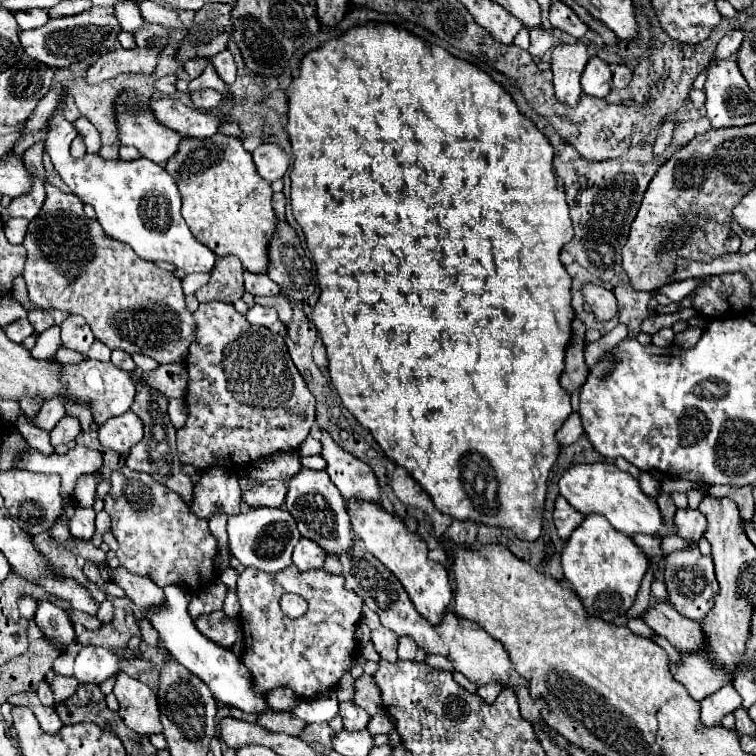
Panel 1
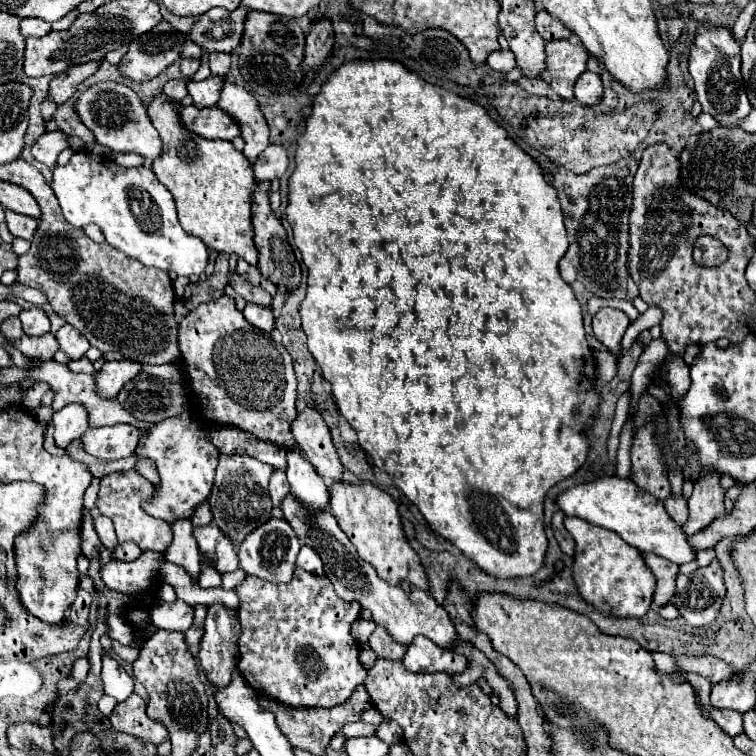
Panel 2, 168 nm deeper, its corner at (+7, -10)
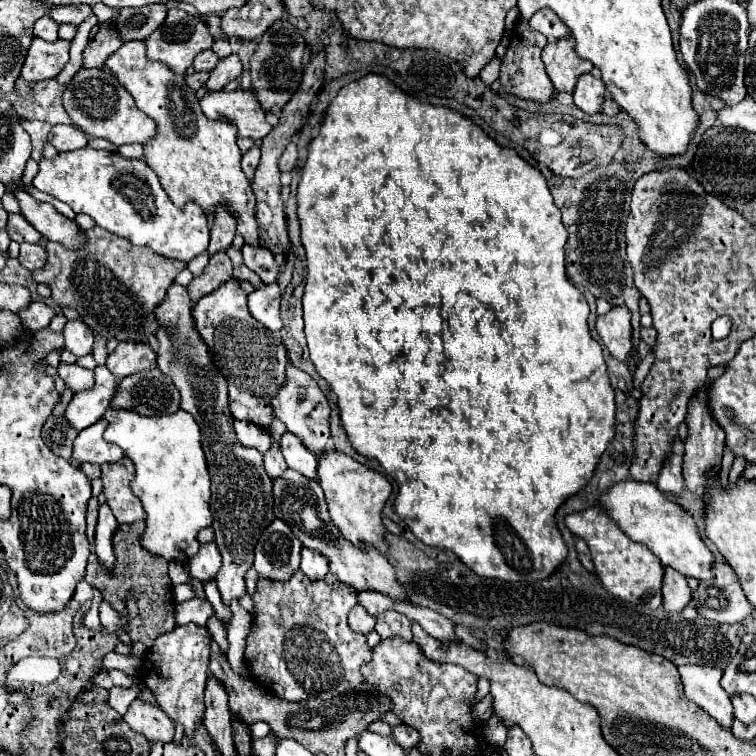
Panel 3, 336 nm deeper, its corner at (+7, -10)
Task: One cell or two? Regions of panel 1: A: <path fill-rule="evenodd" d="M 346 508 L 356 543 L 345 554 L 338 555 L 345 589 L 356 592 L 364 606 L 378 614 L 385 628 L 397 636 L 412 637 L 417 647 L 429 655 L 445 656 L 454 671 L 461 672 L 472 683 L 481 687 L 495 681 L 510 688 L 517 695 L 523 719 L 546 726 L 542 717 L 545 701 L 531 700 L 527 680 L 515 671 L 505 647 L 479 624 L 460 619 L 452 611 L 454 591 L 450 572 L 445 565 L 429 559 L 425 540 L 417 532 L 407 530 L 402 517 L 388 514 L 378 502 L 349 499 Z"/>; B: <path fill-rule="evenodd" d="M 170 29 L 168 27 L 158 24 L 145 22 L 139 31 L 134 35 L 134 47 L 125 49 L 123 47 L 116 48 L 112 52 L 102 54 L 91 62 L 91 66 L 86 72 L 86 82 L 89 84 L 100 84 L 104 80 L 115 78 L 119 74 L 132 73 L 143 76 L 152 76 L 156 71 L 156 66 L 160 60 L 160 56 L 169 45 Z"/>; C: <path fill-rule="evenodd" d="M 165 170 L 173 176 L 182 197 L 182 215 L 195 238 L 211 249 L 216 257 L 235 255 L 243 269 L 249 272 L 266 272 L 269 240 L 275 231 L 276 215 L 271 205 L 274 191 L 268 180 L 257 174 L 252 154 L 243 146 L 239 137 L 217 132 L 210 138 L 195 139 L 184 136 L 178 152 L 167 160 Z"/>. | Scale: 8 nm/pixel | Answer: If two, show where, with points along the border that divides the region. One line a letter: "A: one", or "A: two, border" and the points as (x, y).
A: two, border (356, 539), (360, 539), (393, 574), (420, 615), (435, 624), (450, 606)
B: one
C: one

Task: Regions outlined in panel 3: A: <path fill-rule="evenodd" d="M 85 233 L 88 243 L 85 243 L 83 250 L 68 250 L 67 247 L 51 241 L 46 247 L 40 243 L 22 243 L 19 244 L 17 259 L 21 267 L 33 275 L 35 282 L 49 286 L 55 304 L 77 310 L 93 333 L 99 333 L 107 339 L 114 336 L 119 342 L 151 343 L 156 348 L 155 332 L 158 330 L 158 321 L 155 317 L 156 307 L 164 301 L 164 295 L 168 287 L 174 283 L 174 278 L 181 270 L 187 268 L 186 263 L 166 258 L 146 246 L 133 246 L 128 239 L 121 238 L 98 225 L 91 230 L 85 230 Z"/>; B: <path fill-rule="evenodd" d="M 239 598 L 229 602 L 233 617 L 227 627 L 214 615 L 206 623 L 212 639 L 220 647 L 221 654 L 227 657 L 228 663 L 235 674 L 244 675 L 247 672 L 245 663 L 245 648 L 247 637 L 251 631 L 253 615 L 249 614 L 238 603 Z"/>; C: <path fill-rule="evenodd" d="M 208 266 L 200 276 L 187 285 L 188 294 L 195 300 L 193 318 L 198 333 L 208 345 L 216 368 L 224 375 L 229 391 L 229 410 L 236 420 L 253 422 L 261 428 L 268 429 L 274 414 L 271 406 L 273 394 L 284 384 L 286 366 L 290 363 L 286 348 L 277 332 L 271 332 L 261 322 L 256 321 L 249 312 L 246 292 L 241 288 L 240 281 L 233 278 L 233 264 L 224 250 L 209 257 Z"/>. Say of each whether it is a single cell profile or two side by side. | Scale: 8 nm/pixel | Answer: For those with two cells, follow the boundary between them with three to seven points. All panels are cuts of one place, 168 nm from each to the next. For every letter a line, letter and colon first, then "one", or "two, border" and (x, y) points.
A: two, border (45, 247), (47, 256), (45, 263), (32, 274)
B: two, border (226, 627), (228, 643), (226, 655)
C: two, border (232, 277), (229, 277), (195, 301)

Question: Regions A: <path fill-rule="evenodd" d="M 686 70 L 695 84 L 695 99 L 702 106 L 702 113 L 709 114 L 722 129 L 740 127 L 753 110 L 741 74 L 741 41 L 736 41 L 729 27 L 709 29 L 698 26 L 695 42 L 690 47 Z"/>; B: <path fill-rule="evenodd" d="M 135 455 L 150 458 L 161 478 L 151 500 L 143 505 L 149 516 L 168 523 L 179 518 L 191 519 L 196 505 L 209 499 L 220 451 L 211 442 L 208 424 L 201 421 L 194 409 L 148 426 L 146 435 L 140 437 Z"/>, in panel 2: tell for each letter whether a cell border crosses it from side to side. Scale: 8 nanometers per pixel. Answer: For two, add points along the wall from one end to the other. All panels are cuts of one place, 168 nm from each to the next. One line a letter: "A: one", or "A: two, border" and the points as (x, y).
A: one
B: one

